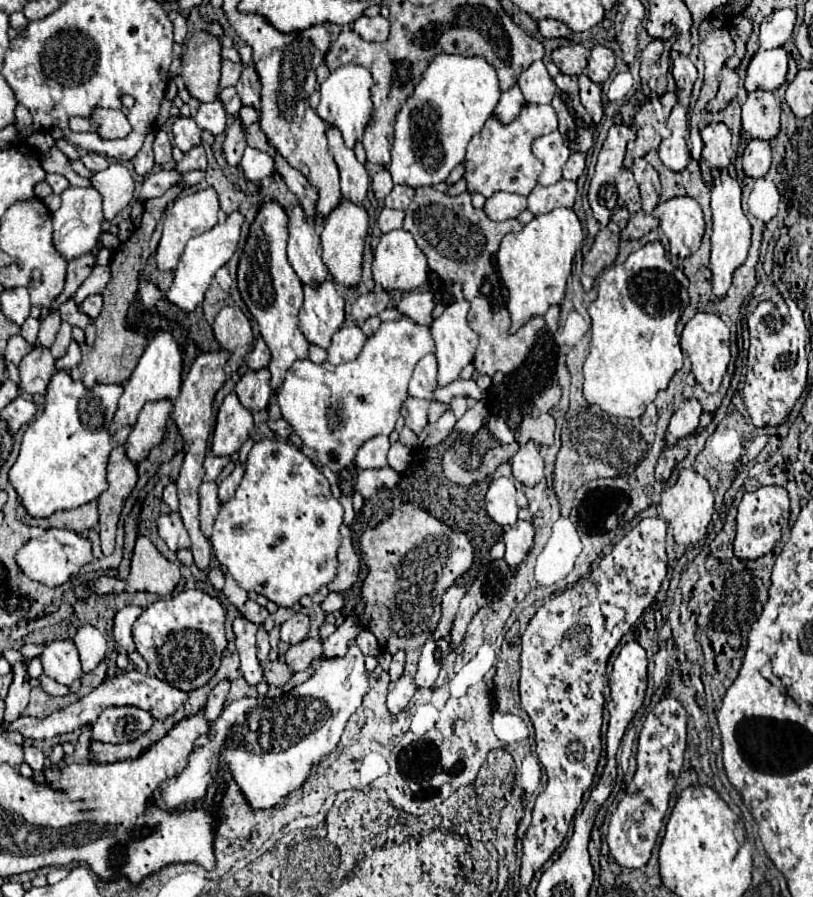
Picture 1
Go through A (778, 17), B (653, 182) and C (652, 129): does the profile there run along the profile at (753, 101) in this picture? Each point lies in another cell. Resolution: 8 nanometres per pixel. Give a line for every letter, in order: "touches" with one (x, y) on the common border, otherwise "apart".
A: apart
B: apart
C: apart

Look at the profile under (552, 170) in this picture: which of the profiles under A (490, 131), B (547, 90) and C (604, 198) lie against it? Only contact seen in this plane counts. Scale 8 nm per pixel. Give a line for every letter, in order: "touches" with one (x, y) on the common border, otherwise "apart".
A: touches (535, 156)
B: apart
C: apart

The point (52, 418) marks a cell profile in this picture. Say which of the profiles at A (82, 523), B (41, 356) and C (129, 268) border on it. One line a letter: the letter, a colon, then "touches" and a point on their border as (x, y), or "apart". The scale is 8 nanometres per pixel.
A: touches (55, 511)
B: touches (47, 384)
C: touches (94, 384)

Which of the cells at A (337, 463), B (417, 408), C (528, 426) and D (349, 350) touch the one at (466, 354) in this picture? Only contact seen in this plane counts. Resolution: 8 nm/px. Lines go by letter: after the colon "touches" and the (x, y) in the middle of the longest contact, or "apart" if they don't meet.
A: touches (432, 339)
B: apart
C: apart
D: apart

